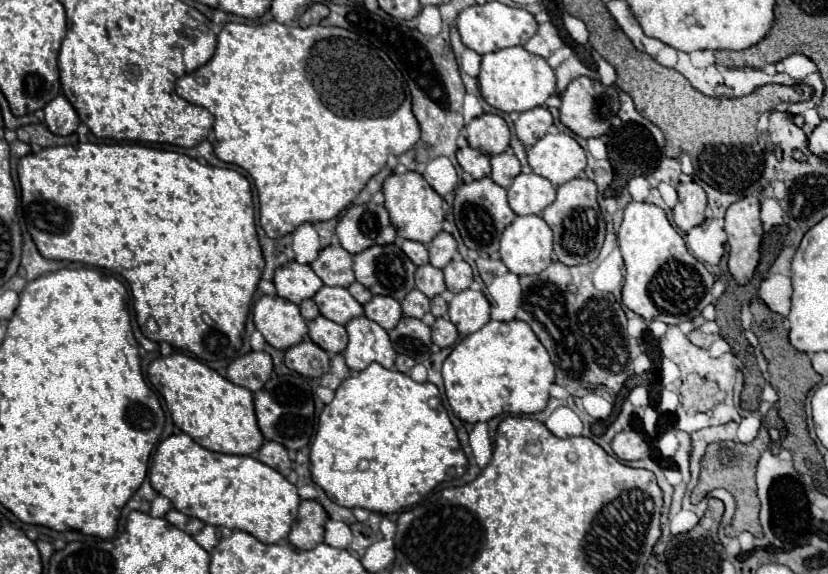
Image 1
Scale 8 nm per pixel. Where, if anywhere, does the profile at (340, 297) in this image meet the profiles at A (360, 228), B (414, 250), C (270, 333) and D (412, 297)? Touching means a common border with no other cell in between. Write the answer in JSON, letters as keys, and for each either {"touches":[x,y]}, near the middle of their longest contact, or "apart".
{"A":"apart","B":"apart","C":"apart","D":"apart"}

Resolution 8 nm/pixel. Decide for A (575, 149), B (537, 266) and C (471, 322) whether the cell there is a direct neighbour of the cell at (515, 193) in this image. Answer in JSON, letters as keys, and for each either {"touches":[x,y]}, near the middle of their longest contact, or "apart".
{"A":{"touches":[546,178]},"B":{"touches":[528,214]},"C":"apart"}

